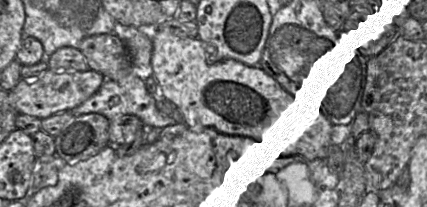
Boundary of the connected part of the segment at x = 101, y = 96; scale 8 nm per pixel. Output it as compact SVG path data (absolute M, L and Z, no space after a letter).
M133 73L119 81L104 79L100 88L91 97L66 112L70 112L73 116L98 113L105 116L108 120L122 115L135 115L144 125L159 127L161 129L176 123L172 117L160 113L153 96L147 91L144 81Z

